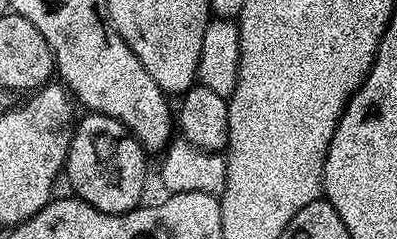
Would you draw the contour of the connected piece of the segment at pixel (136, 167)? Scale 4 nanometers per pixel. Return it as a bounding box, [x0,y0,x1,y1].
[64,113,147,215]

